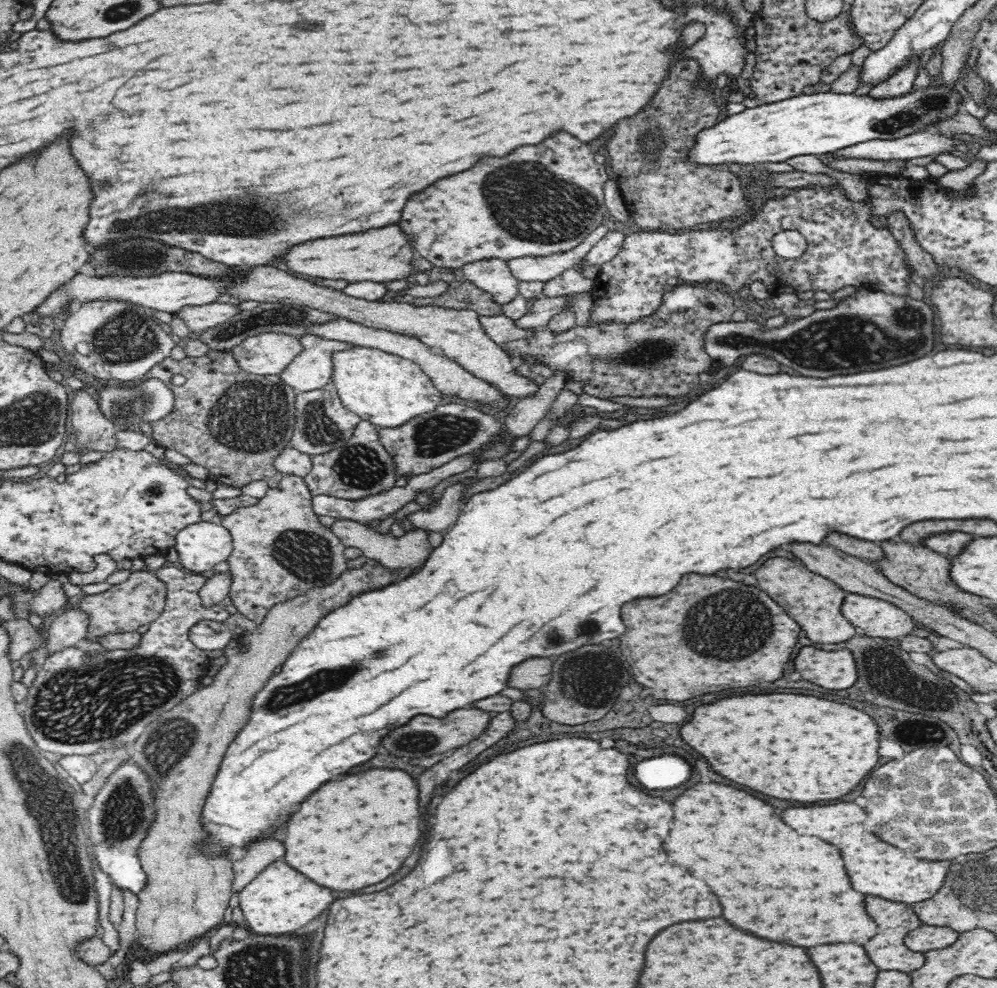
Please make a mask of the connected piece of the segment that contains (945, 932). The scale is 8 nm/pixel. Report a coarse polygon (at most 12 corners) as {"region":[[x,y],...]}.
{"region":[[920,926],[906,936],[914,952],[938,950],[954,944],[952,928]]}

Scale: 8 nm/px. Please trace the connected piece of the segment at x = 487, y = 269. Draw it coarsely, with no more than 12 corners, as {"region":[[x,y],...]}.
{"region":[[504,259],[466,264],[459,275],[489,292],[496,304],[519,294]]}

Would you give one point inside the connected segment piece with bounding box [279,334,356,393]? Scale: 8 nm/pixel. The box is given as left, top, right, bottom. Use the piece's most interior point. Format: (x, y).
(312, 369)

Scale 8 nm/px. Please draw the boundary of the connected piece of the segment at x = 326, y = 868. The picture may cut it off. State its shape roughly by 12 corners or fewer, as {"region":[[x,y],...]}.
{"region":[[404,770],[324,784],[286,862],[330,890],[394,874],[420,834]]}

